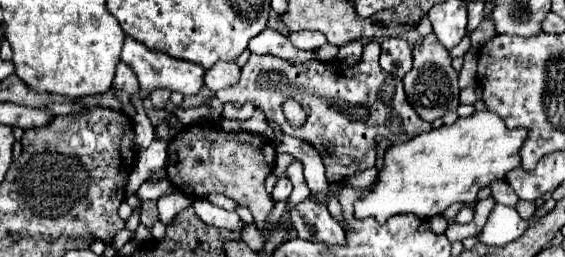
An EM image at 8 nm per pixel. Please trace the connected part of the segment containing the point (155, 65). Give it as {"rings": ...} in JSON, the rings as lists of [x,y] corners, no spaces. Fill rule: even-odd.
{"rings":[[[129,36],[125,38],[121,60],[125,64],[131,64],[131,68],[135,68],[135,74],[139,76],[139,82],[141,82],[141,90],[147,92],[147,94],[151,94],[155,88],[167,88],[167,90],[179,92],[183,96],[195,96],[195,94],[201,92],[203,78],[205,78],[205,72],[207,72],[199,64],[187,64],[185,60],[171,60],[163,54],[147,52],[147,48],[143,48],[143,44],[135,44],[135,40],[131,40]]]}

